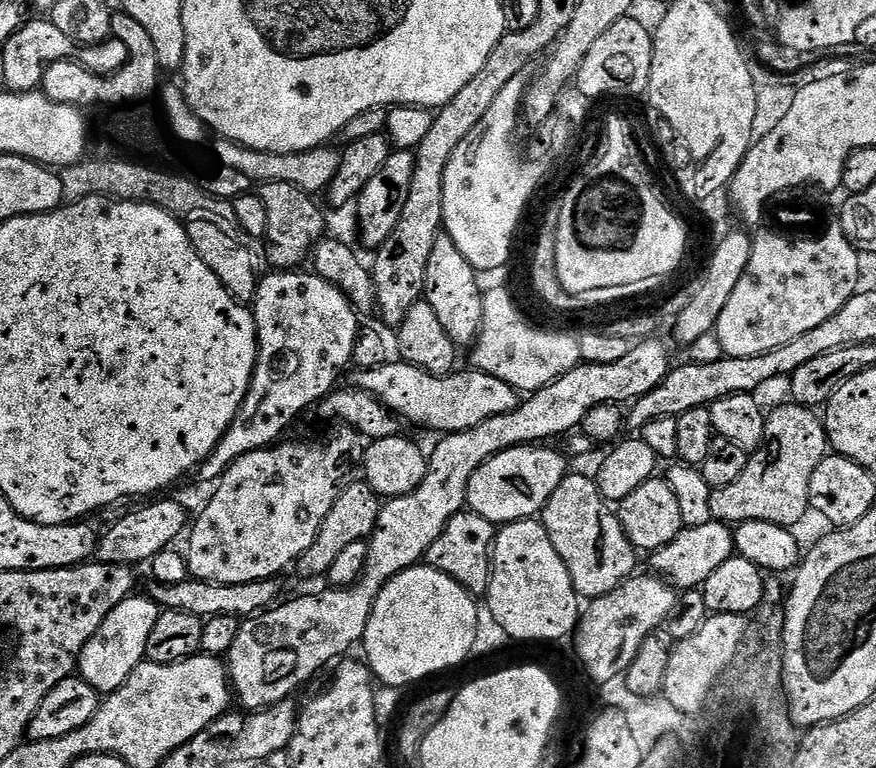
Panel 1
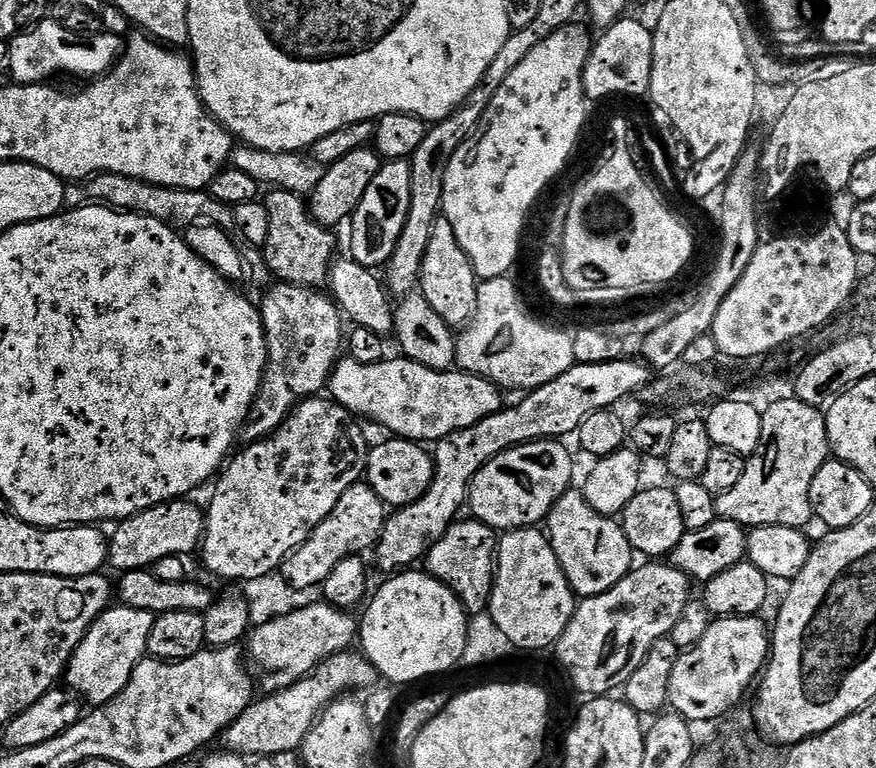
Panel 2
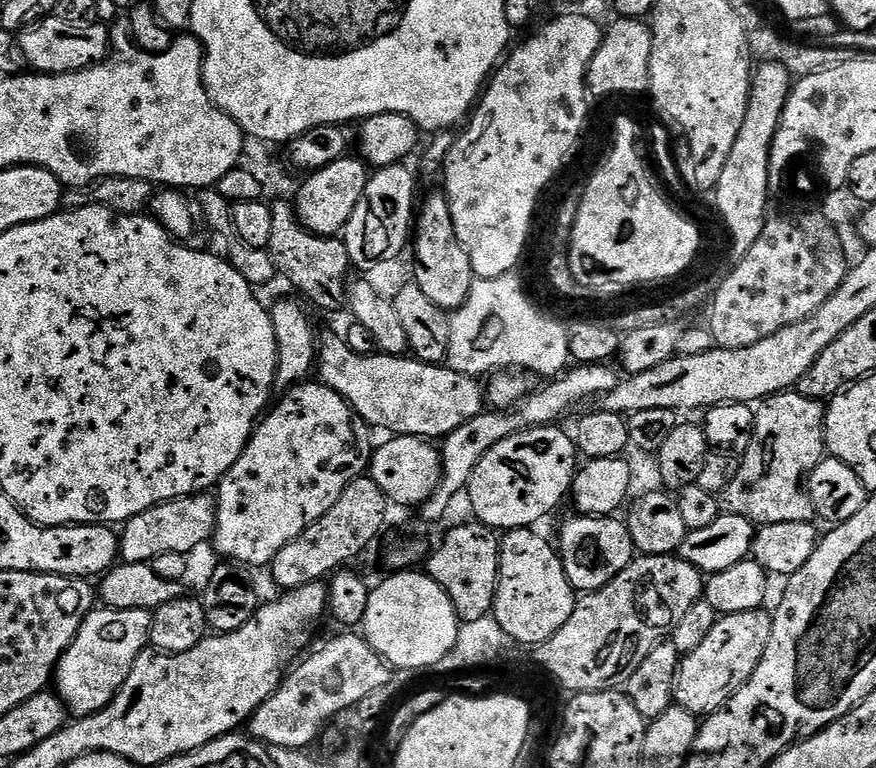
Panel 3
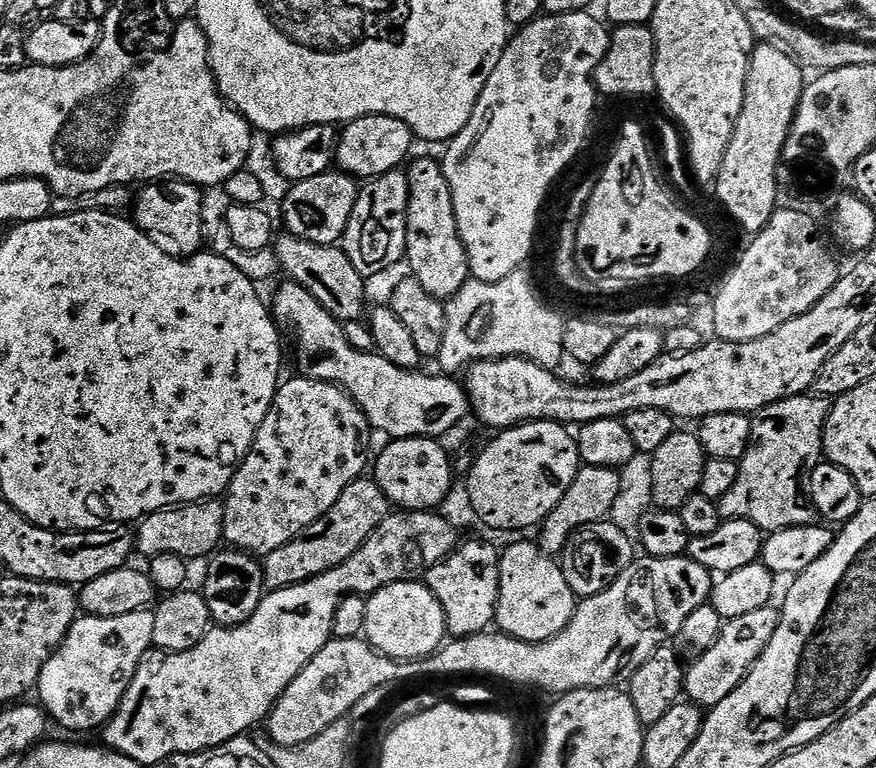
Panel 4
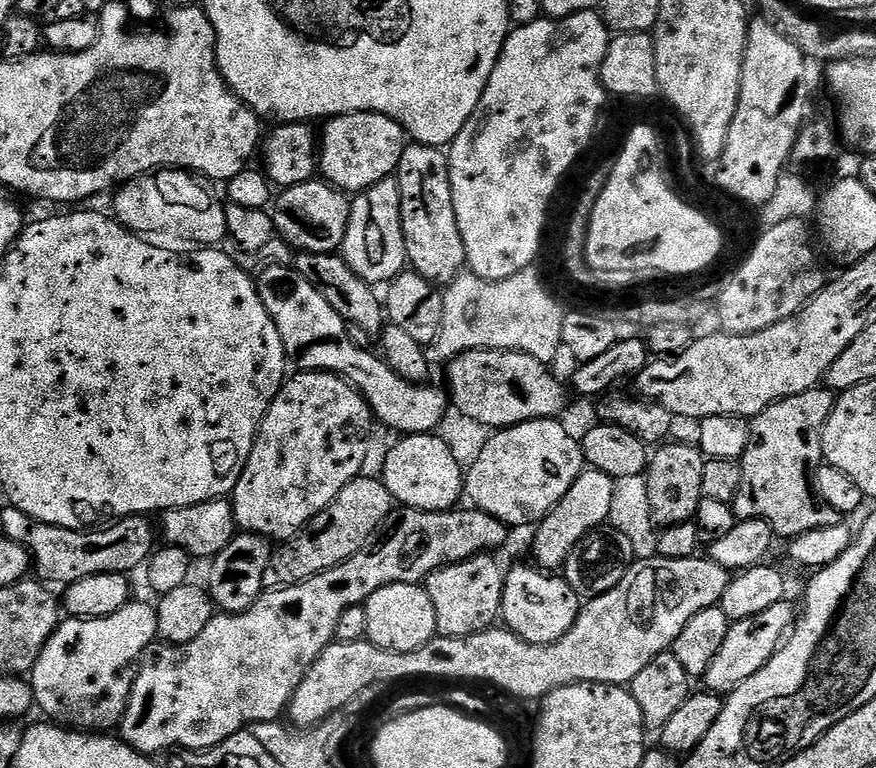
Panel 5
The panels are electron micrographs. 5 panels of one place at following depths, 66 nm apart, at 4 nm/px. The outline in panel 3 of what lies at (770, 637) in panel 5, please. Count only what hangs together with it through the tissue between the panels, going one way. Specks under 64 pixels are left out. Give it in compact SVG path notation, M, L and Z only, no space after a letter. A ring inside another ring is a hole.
M764 608L746 610L742 614L720 616L714 630L706 634L698 650L687 653L681 659L676 679L675 703L690 710L697 718L707 718L727 704L735 689L758 670L762 654L770 642L773 613Z

